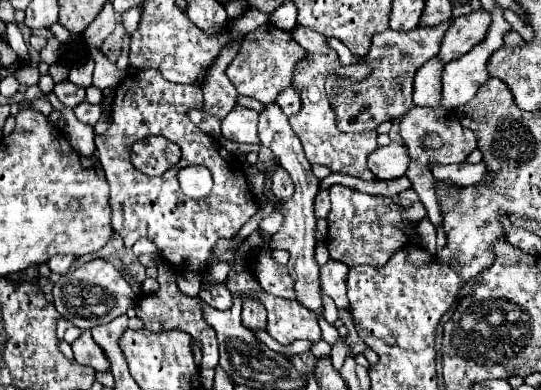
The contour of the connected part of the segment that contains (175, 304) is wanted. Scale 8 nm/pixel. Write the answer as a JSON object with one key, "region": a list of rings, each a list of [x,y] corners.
{"region":[[[162,260],[158,264],[158,283],[160,292],[158,294],[144,294],[136,300],[136,316],[144,322],[144,326],[152,332],[166,332],[166,330],[180,330],[190,336],[194,336],[202,344],[202,362],[200,368],[216,368],[219,361],[218,340],[214,330],[202,320],[200,302],[196,298],[190,298],[180,292],[174,274],[168,269],[168,262]]]}

